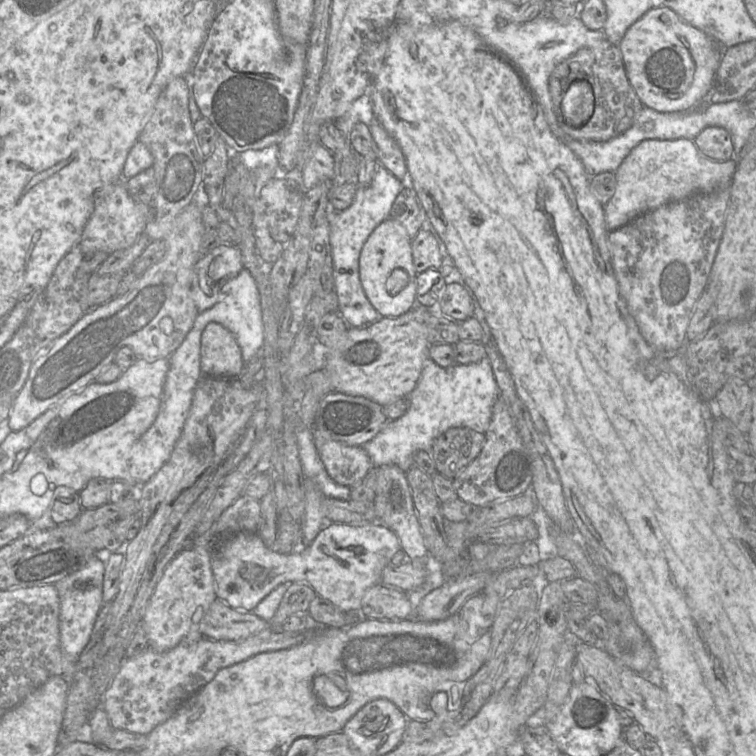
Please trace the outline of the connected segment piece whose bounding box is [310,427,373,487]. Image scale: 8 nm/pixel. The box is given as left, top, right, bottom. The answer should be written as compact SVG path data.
M313 427L310 429L317 452L336 483L352 487L364 479L373 464L363 446L348 446L325 438Z

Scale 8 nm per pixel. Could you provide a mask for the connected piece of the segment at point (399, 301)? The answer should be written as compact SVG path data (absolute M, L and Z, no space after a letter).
M387 218L365 241L359 258L359 276L363 290L382 317L398 317L417 307L417 271L413 264L411 239L397 221Z

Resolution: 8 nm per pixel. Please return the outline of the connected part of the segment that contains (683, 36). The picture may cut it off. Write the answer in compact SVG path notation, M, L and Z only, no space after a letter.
M667 7L654 8L646 12L640 19L632 24L621 39L618 47L621 51L624 67L630 84L635 90L643 106L651 108L658 112L682 112L693 110L699 103L706 103L707 97L714 85L716 73L722 58L724 48L721 47L714 39L696 27L686 23L673 10Z

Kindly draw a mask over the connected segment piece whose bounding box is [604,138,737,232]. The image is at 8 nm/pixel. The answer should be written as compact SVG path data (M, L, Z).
M648 139L635 146L614 172L616 189L612 198L604 204L605 222L608 231L618 229L638 215L656 209L672 201L680 201L698 193L713 193L730 185L736 171L737 163L734 160L717 162L703 156L691 139Z

